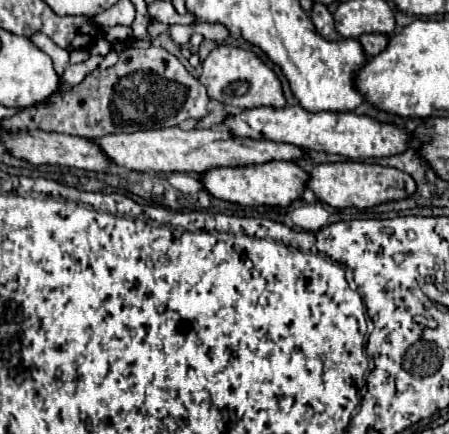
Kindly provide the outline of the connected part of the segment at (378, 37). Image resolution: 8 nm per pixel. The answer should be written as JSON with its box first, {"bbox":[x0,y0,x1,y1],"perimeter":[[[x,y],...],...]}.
{"bbox":[357,34,387,56],"perimeter":[[[361,34],[357,42],[361,44],[365,56],[375,56],[387,46],[387,36],[385,34]]]}

